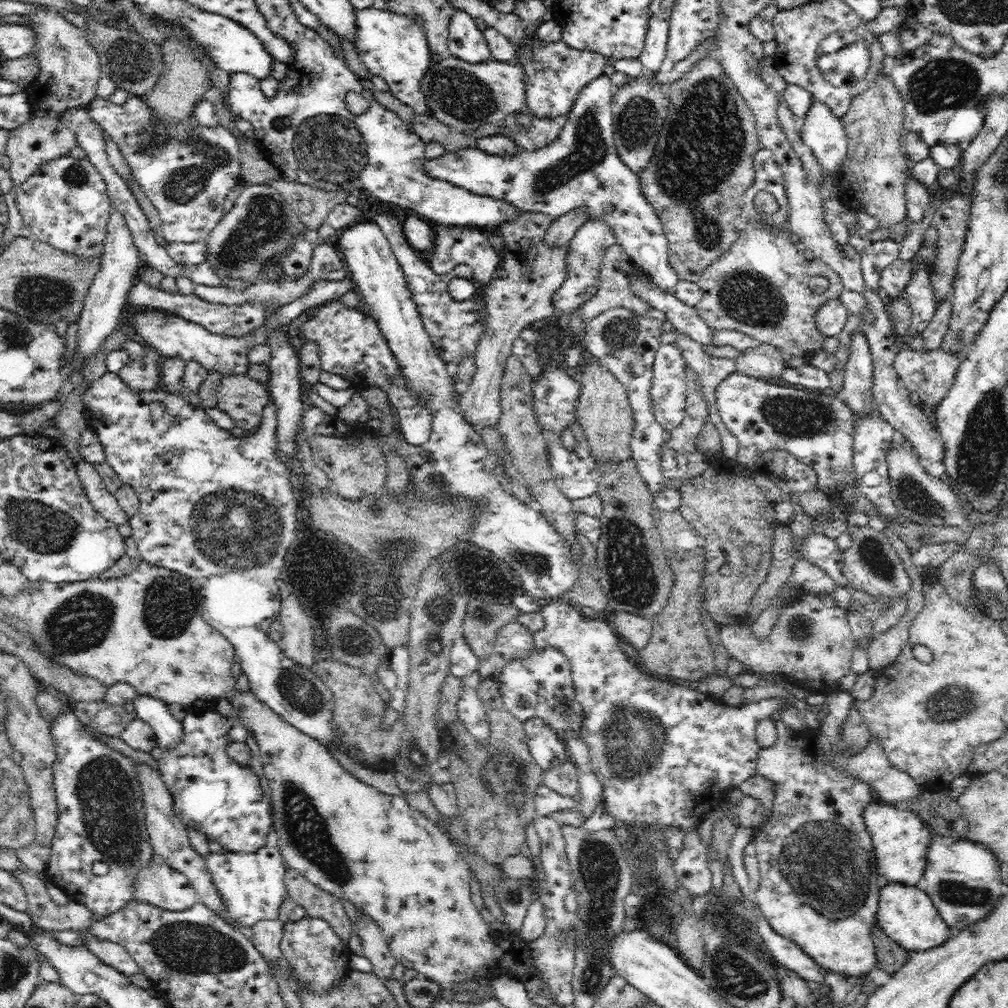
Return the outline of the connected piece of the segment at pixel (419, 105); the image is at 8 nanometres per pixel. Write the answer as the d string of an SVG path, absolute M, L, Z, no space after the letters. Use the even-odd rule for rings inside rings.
M373 6L354 10L357 34L354 42L359 58L372 75L381 76L392 94L411 106L417 114L428 113L426 95L420 89L420 80L432 64L424 21L412 15L404 15L377 9Z

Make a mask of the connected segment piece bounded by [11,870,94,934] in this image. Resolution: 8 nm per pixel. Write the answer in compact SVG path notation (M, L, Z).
M13 870L11 874L25 890L33 925L50 932L62 930L74 930L79 934L90 932L94 924L93 913L86 905L69 901L64 906L58 906L51 900L46 883L40 880L38 874L22 870Z

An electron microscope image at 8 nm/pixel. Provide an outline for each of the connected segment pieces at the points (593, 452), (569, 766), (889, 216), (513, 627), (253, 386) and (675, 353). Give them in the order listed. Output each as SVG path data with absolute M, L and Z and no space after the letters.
M598 361L582 366L582 372L582 387L576 404L575 417L586 435L590 462L602 465L606 462L631 461L630 444L634 430L634 416L626 388Z
M572 760L543 771L543 789L575 799L579 793L577 766Z
M880 68L876 80L852 98L841 118L847 140L847 158L840 169L836 190L846 209L862 211L878 222L877 228L890 228L907 217L904 186L910 176L907 154L903 148L904 105L890 73Z
M517 620L503 626L497 632L494 651L501 655L506 662L530 658L530 654L534 650L535 640L533 632L530 632Z
M247 373L223 376L217 388L218 409L226 412L235 424L255 430L263 420L263 411L271 397L269 388L253 380Z
M661 344L653 362L652 409L664 431L672 431L685 416L687 383L684 359L674 345Z

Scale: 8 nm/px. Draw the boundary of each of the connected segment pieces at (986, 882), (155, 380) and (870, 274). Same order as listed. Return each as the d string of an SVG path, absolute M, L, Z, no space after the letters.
M931 836L928 862L922 879L926 894L950 928L966 928L987 918L1002 898L1000 868L996 856L982 843L970 839Z
M144 345L145 355L139 360L128 361L117 374L132 390L157 390L162 387L161 370L158 370L159 352L150 345Z
M891 238L881 241L866 240L860 257L863 279L868 288L879 290L882 270L899 258L900 249L900 244Z

